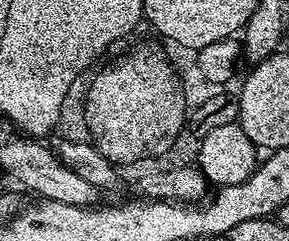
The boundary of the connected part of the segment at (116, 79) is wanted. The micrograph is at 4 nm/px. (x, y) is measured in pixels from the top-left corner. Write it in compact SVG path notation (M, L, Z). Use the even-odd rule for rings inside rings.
M144 44L141 48L132 48L125 56L120 56L116 60L116 64L112 64L108 68L108 72L100 72L88 84L88 97L84 100L84 124L88 127L86 133L87 139L90 143L103 154L110 163L117 166L123 164L136 164L139 160L148 160L155 152L160 152L163 148L172 148L176 144L176 139L180 136L180 131L183 133L186 128L186 117L190 111L190 104L184 101L184 88L180 85L180 76L176 73L174 65L168 61L168 56L156 44Z

